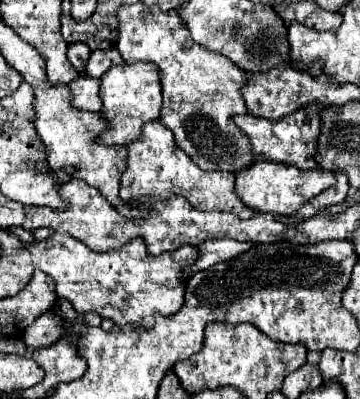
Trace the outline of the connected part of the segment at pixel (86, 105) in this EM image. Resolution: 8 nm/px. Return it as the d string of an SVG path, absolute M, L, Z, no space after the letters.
M79 75L69 83L73 95L73 107L83 111L101 111L101 97L99 97L99 79L91 79L87 75Z

